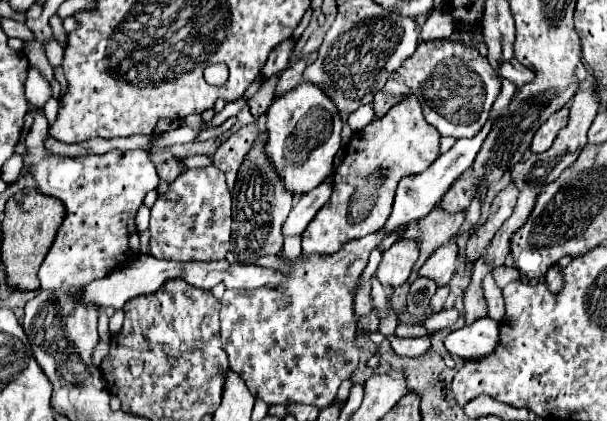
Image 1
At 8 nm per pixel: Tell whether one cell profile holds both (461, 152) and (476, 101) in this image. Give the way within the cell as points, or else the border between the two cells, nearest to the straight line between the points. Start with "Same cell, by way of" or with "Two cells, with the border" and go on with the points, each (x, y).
Two cells, with the border (456, 139), (476, 136), (489, 119), (492, 111)

